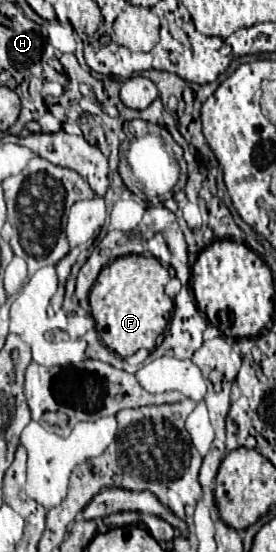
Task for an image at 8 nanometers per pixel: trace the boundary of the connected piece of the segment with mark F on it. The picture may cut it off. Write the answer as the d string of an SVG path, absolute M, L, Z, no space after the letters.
M122 256L108 264L96 278L90 290L90 310L96 322L96 332L104 344L118 356L126 358L140 348L154 350L174 314L174 302L164 292L170 276L154 256Z

